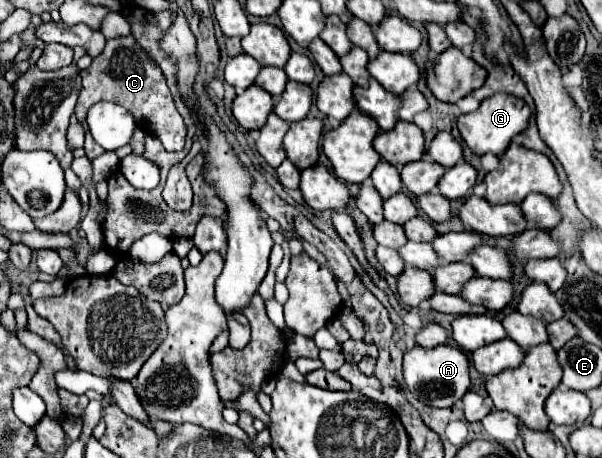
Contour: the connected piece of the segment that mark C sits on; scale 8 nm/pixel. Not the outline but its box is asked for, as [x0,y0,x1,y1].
[76,36,186,150]

